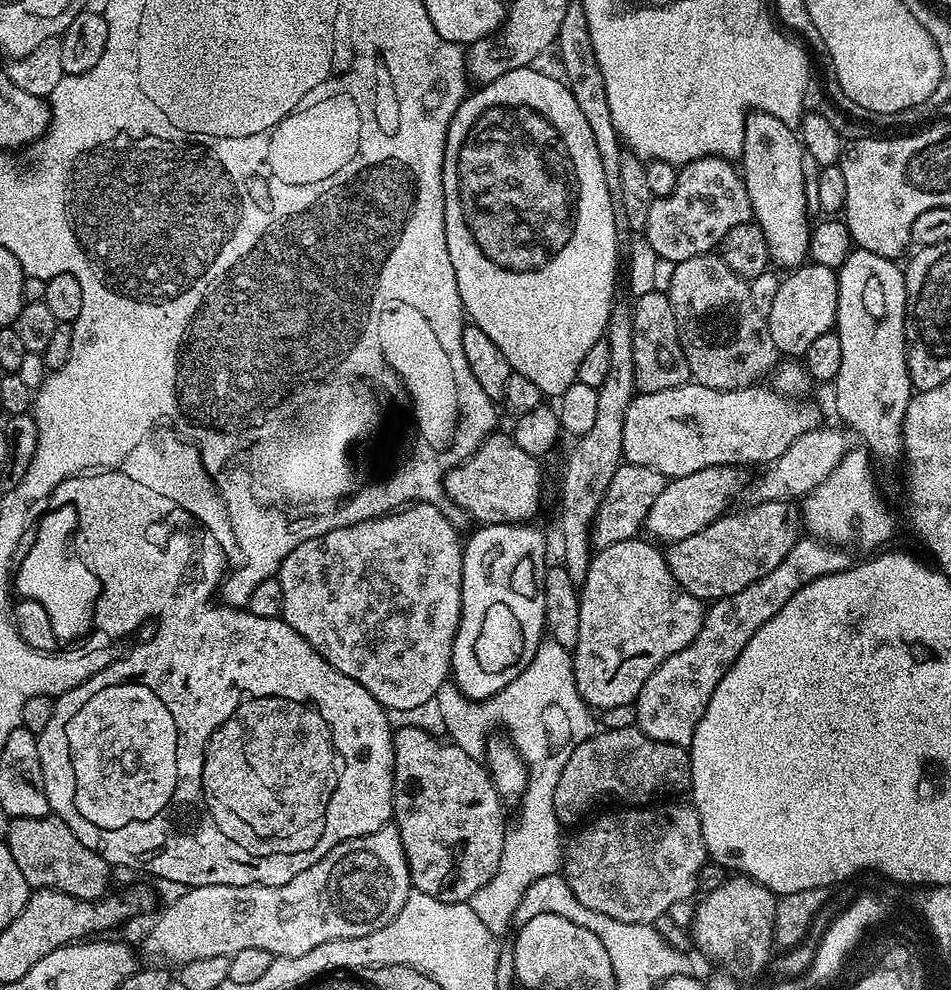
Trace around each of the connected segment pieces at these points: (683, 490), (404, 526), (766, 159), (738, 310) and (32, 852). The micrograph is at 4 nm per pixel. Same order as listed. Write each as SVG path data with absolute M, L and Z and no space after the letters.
M723 464L669 479L664 485L662 494L658 494L654 506L650 506L650 514L644 519L644 528L649 532L647 535L657 536L657 538L652 537L657 541L671 542L690 538L690 534L698 534L698 530L710 526L725 515L730 508L728 503L743 493L746 487L744 472L743 467Z
M413 502L385 515L375 516L350 526L342 526L338 530L330 530L326 534L315 536L294 546L294 550L286 554L286 558L279 566L278 579L282 586L282 610L280 611L282 619L291 628L298 630L298 634L302 634L302 638L306 638L306 642L310 642L310 646L314 646L314 650L318 650L318 654L322 654L322 658L326 658L326 662L334 666L334 670L366 686L366 690L374 694L376 701L392 714L412 712L415 708L422 707L423 704L431 705L436 699L438 690L450 680L452 651L462 614L464 545L462 536L456 533L459 532L457 525L453 524L443 511L440 511L437 505Z
M748 113L744 120L742 192L754 223L760 227L766 240L769 261L773 265L781 264L784 270L805 263L808 256L810 213L804 189L804 157L804 145L790 125L772 114Z
M709 254L706 256L695 256L694 258L686 258L680 264L676 265L674 270L674 278L670 278L670 286L667 293L670 306L674 310L674 322L678 330L678 338L682 346L682 354L688 363L689 377L695 383L706 386L707 388L717 388L718 390L734 390L735 388L750 388L761 383L760 380L769 375L775 369L778 363L778 353L774 346L774 338L770 338L770 330L768 329L768 321L762 314L758 314L758 310L754 310L754 302L750 299L750 290L748 289L748 281L744 280L738 274L734 274L718 254Z
M56 815L9 819L6 839L29 889L53 888L79 900L98 900L109 891L108 863L94 850L82 846L82 842L74 838L74 830Z

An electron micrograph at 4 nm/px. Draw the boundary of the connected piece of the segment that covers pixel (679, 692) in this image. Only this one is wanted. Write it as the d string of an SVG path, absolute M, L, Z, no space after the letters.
M815 538L797 539L795 546L786 554L786 558L766 578L757 578L746 590L738 590L738 594L730 594L726 598L715 601L705 611L702 630L678 654L666 658L646 678L642 690L635 702L636 722L635 727L642 729L647 736L658 742L670 742L674 746L682 746L691 749L694 730L706 714L706 706L710 702L710 694L714 694L714 686L724 677L724 672L730 670L730 666L742 654L746 642L754 638L754 634L802 586L814 582L823 576L829 576L835 572L845 572L850 566L850 560L844 553L843 547L835 544L825 544L823 540Z

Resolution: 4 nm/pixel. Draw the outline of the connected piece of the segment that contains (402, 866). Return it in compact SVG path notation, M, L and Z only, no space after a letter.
M385 826L374 830L374 834L343 840L341 844L334 846L334 850L330 850L330 854L326 854L321 860L314 862L314 866L310 866L310 870L302 870L302 874L298 874L290 882L286 882L286 886L255 884L254 886L198 886L188 889L188 893L182 898L169 903L164 908L166 910L157 918L156 925L153 926L152 933L149 934L144 948L156 956L161 956L164 960L169 960L173 966L194 962L197 958L233 956L238 954L238 950L250 950L250 946L256 947L257 950L270 950L270 954L274 958L278 956L298 958L302 954L310 954L310 950L314 950L314 946L322 946L322 942L334 942L342 938L362 938L366 934L374 934L374 930L382 930L382 926L390 923L398 914L398 910L402 910L402 906L408 901L408 894L411 891L413 891L412 879L410 878L408 859L404 853L400 831L395 826Z

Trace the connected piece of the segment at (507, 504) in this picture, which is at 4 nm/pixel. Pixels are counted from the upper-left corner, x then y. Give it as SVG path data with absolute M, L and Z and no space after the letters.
M493 431L484 439L483 444L473 456L469 456L463 464L451 468L444 478L444 490L447 499L455 507L464 509L469 517L478 520L481 525L489 524L523 524L531 521L532 515L540 508L540 487L544 484L544 476L540 473L537 457L526 454L522 446L516 444L515 438L507 431Z

